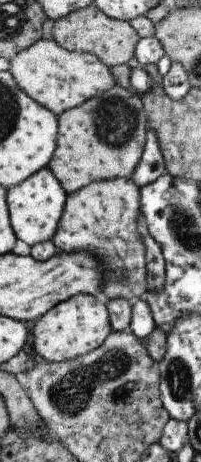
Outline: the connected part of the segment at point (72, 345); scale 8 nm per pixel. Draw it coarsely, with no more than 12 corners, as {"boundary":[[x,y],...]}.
{"boundary":[[75,294],[35,320],[33,351],[49,362],[99,347],[106,307]]}

